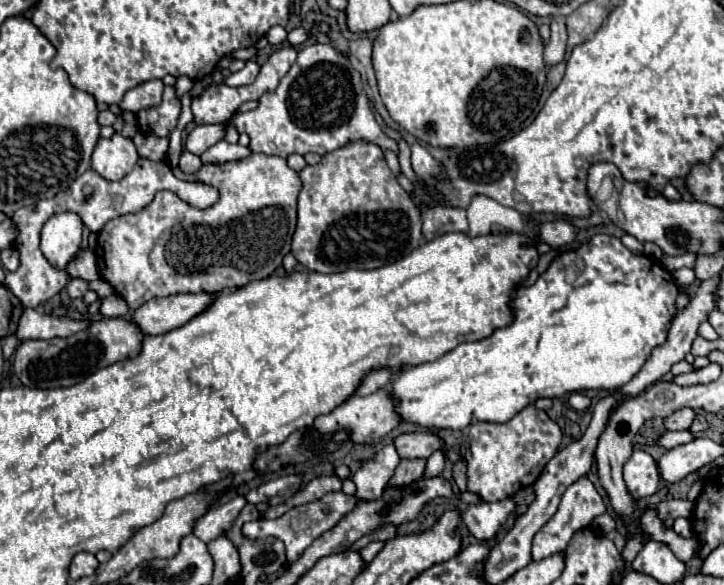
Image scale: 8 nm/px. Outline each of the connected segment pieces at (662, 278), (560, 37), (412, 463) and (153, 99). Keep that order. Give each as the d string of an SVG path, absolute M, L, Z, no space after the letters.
M597 234L593 236L587 244L581 244L575 252L565 252L561 256L557 256L551 266L547 268L547 272L543 272L539 276L539 280L529 286L529 288L519 288L511 306L513 306L513 314L515 314L515 322L505 326L505 328L497 328L489 338L479 340L479 342L463 342L459 344L455 350L447 352L445 356L437 358L435 362L427 362L427 364L419 364L419 366L409 366L403 368L399 372L399 378L393 382L391 390L393 396L399 398L399 406L397 412L401 414L401 422L417 422L425 428L451 428L451 430L463 430L467 428L473 420L481 420L481 422L507 422L511 420L511 416L515 416L515 412L523 410L527 404L533 404L537 398L559 398L571 392L579 392L579 390L615 390L625 386L639 370L641 366L651 358L651 352L667 342L667 334L671 328L673 318L677 316L677 306L675 300L679 296L679 288L673 280L673 276L661 268L659 262L655 262L649 256L637 256L633 252L629 252L623 242L615 236L607 236L607 234Z
M551 22L551 38L545 46L545 62L557 64L565 56L565 44L567 44L567 26L565 22Z
M401 460L387 488L401 488L411 484L423 476L423 470L425 470L425 460Z
M149 80L149 82L143 82L135 88L131 88L119 108L121 110L129 110L129 112L139 112L141 108L149 108L149 106L157 106L159 100L161 100L161 94L163 94L163 82L161 80Z

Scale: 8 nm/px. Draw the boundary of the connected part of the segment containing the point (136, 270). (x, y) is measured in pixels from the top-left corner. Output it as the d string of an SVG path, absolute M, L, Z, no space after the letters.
M251 154L243 160L237 160L237 162L223 162L223 164L203 164L199 172L195 174L185 174L179 166L173 168L173 174L179 178L179 180L185 180L185 182L203 182L203 184L209 184L213 188L219 190L219 200L209 206L209 208L195 208L187 202L183 202L177 194L169 192L169 190L161 190L155 194L155 198L151 200L151 204L147 204L145 208L141 208L139 212L133 212L133 214L125 214L125 216L117 216L113 220L109 220L99 236L97 236L97 248L95 248L95 254L97 254L97 266L99 266L99 276L101 280L109 282L111 288L115 290L117 296L121 296L129 308L137 310L141 304L145 304L147 300L151 298L157 298L157 296L173 296L173 294L201 294L201 292L207 292L207 294L219 294L221 290L225 288L241 288L245 286L249 280L263 280L267 276L271 276L277 268L281 268L283 264L283 258L291 252L291 236L295 232L295 226L297 226L297 198L299 198L299 192L301 192L301 178L295 170L291 170L287 166L287 160L281 158L281 156L267 156L267 154Z

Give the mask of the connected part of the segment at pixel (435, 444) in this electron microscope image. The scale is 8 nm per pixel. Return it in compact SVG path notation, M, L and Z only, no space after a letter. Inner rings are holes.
M409 432L399 436L399 458L429 458L435 450L443 450L445 442L433 432Z

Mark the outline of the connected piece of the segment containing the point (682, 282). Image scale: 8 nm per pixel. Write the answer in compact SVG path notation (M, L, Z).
M681 268L673 276L675 276L675 280L677 280L679 286L689 286L691 282L695 282L695 272L691 268Z

